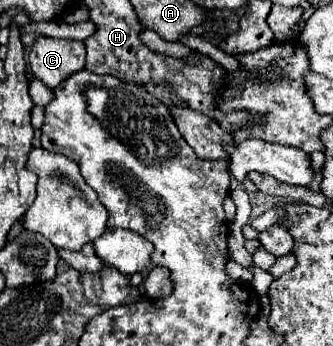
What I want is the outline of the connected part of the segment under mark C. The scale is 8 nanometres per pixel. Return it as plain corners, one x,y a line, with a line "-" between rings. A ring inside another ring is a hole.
41,36
31,48
29,66
37,80
55,88
73,72
85,68
85,44
79,40

